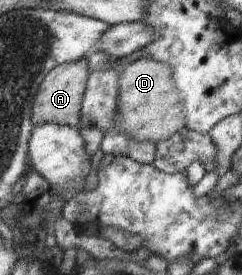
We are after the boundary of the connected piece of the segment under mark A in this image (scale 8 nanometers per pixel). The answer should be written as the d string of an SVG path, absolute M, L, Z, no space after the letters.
M86 58L73 63L64 63L55 66L48 72L39 86L39 91L32 105L31 121L33 126L37 127L41 124L54 123L57 125L77 127L88 77L89 70Z

